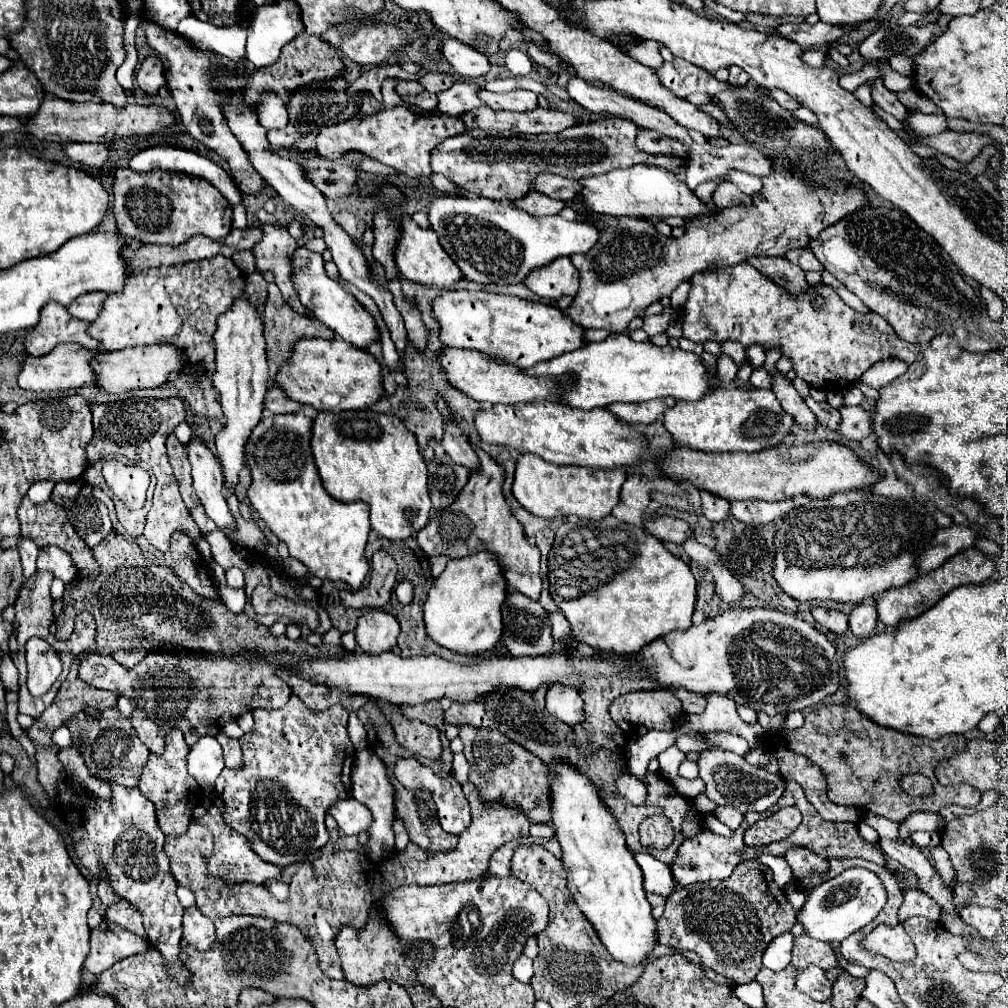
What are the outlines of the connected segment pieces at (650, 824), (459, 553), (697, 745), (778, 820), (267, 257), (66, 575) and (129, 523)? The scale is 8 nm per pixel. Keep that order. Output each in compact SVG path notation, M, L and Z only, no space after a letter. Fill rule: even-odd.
M663 815L647 817L639 826L639 835L643 845L651 847L668 847L674 839L671 822Z
M475 449L479 455L479 471L473 471L461 495L443 511L433 511L427 527L417 533L419 547L427 555L447 555L449 559L459 559L473 555L477 551L491 551L497 555L509 587L525 593L529 599L537 601L541 593L539 577L539 549L531 545L523 535L521 523L511 515L503 495L503 467L487 455L483 449Z
M691 735L691 737L679 737L677 739L677 747L681 751L697 751L697 749L705 749L707 743L705 743L705 735Z
M785 807L771 813L767 819L759 819L745 831L745 843L749 847L761 847L789 837L799 827L801 813L795 807Z
M253 213L247 215L247 225L259 223L259 227L265 231L265 237L261 243L257 243L253 247L253 255L257 259L257 269L269 269L275 275L275 283L279 285L283 299L287 301L287 305L291 305L295 309L295 313L303 315L303 317L311 317L311 311L307 311L307 307L303 307L303 303L299 303L299 295L293 287L293 255L299 249L299 243L287 233L285 227L275 227L275 225L263 225L261 221L255 219Z
M51 545L39 549L37 569L39 571L51 571L63 583L73 581L75 575L77 575L75 563L71 561L71 557L65 551L61 551L59 547L51 547Z
M145 469L150 474L150 486L147 490L146 501L141 511L129 511L127 507L123 507L123 503L119 503L119 499L115 499L115 507L117 507L117 519L123 523L123 527L127 529L127 533L131 535L141 535L143 533L143 527L145 527L145 517L151 507L152 493L156 484L156 480L153 474L150 473L150 469Z

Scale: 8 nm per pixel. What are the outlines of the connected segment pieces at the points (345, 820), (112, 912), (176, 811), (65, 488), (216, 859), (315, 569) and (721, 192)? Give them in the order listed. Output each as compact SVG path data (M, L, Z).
M353 797L337 801L329 811L337 819L337 825L345 835L359 835L361 831L367 831L367 827L371 827L371 811L367 811L367 807L357 803Z
M119 901L115 905L111 905L105 913L107 921L113 921L117 925L121 925L123 929L139 935L145 939L145 929L143 929L143 921L141 921L141 913L127 901Z
M173 729L167 735L167 749L163 755L149 755L149 761L141 773L141 793L153 801L155 805L155 813L159 819L159 827L165 835L183 835L191 823L193 817L193 809L197 805L201 805L203 801L203 793L199 789L199 785L195 783L195 779L191 779L189 771L187 771L187 753L189 753L189 745L183 739L183 733L179 729Z
M81 477L75 479L75 481L61 481L61 483L55 485L51 499L53 499L55 503L61 503L61 499L65 499L65 497L75 499L81 487L83 487L83 479L81 479Z
M211 807L207 811L207 815L203 815L203 817L197 819L197 823L209 827L211 833L213 833L213 839L215 839L213 855L209 859L209 871L213 875L225 877L229 885L243 883L243 881L251 881L251 883L263 885L265 881L269 881L269 879L273 879L273 877L277 877L281 873L279 867L275 867L275 865L265 863L263 859L259 859L259 855L255 855L255 851L249 847L249 841L243 835L239 835L237 831L233 831L231 827L225 825L225 821L223 821L223 817L221 817L221 813L219 813L217 807Z
M303 413L273 415L269 419L263 419L259 427L255 427L255 431L251 433L251 439L247 441L247 465L251 467L251 475L253 475L253 485L249 487L247 495L251 507L267 523L267 527L281 541L287 543L291 557L307 565L311 575L319 579L345 581L353 589L357 589L369 571L369 563L365 557L367 535L371 531L369 507L363 501L339 503L337 499L331 499L331 495L327 495L327 491L321 485L317 467L313 463L309 437L311 437L311 419L305 417Z
M723 181L715 193L713 193L713 205L717 209L723 209L723 207L731 207L731 205L749 205L751 203L751 197L749 195L743 195L743 191L739 191L733 183L729 181Z

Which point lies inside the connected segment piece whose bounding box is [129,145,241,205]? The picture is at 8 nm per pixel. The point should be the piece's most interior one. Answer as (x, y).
(159, 157)

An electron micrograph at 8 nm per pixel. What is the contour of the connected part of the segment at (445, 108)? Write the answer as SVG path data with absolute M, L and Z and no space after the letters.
M461 79L461 81L453 83L451 89L437 95L439 97L437 111L441 115L461 115L461 113L467 113L475 107L483 107L485 103L479 97L479 91L481 91L479 83Z

